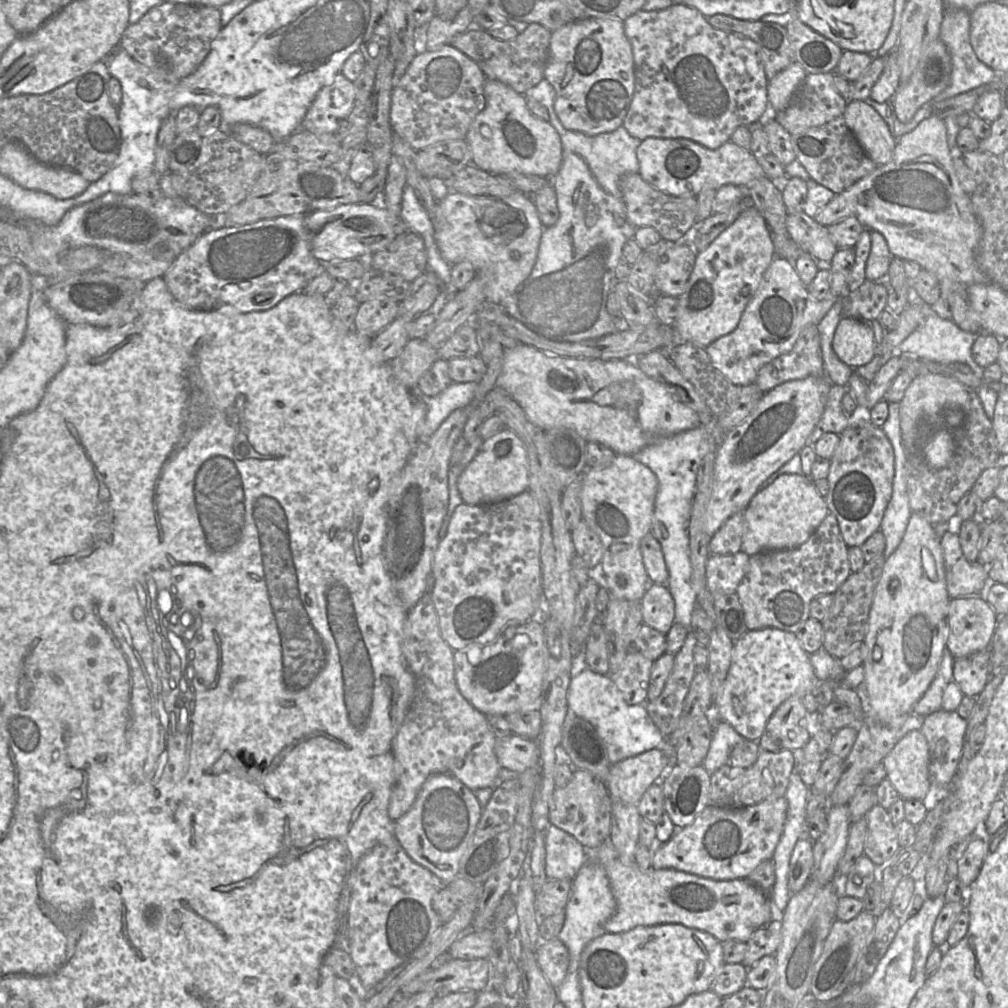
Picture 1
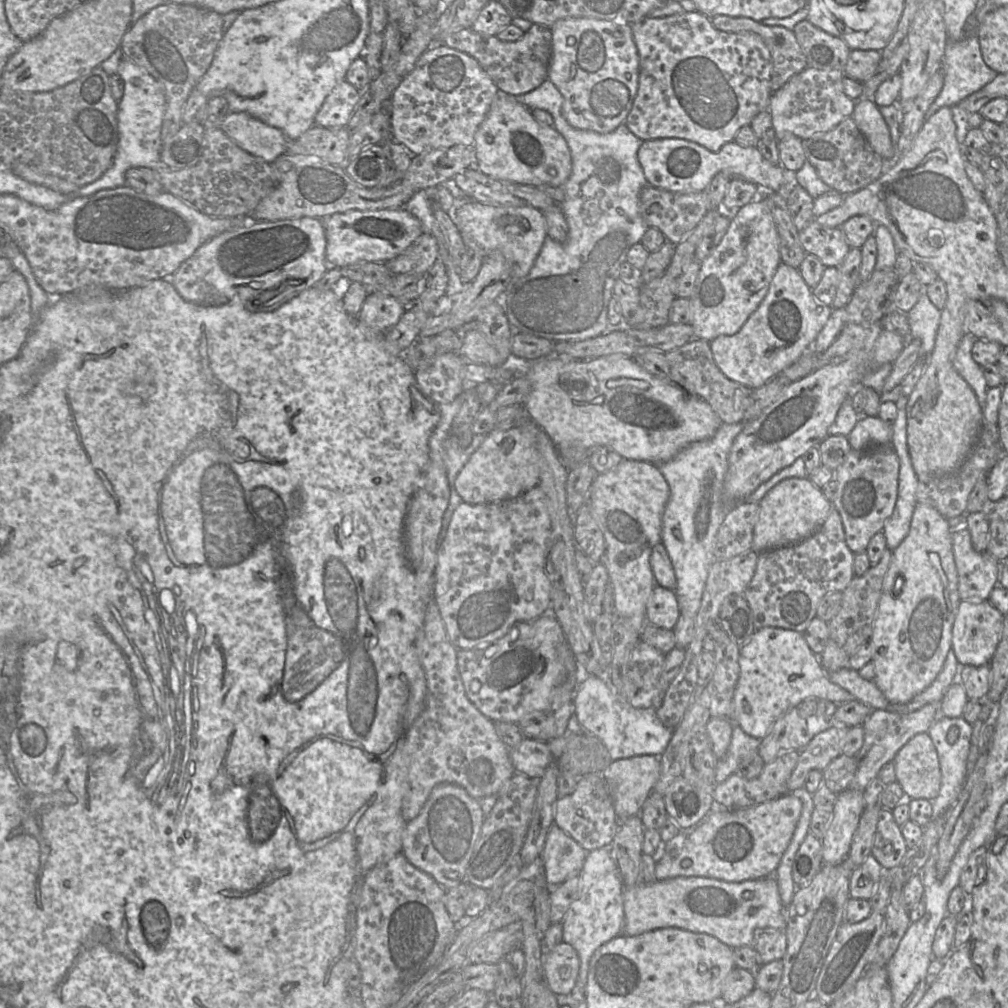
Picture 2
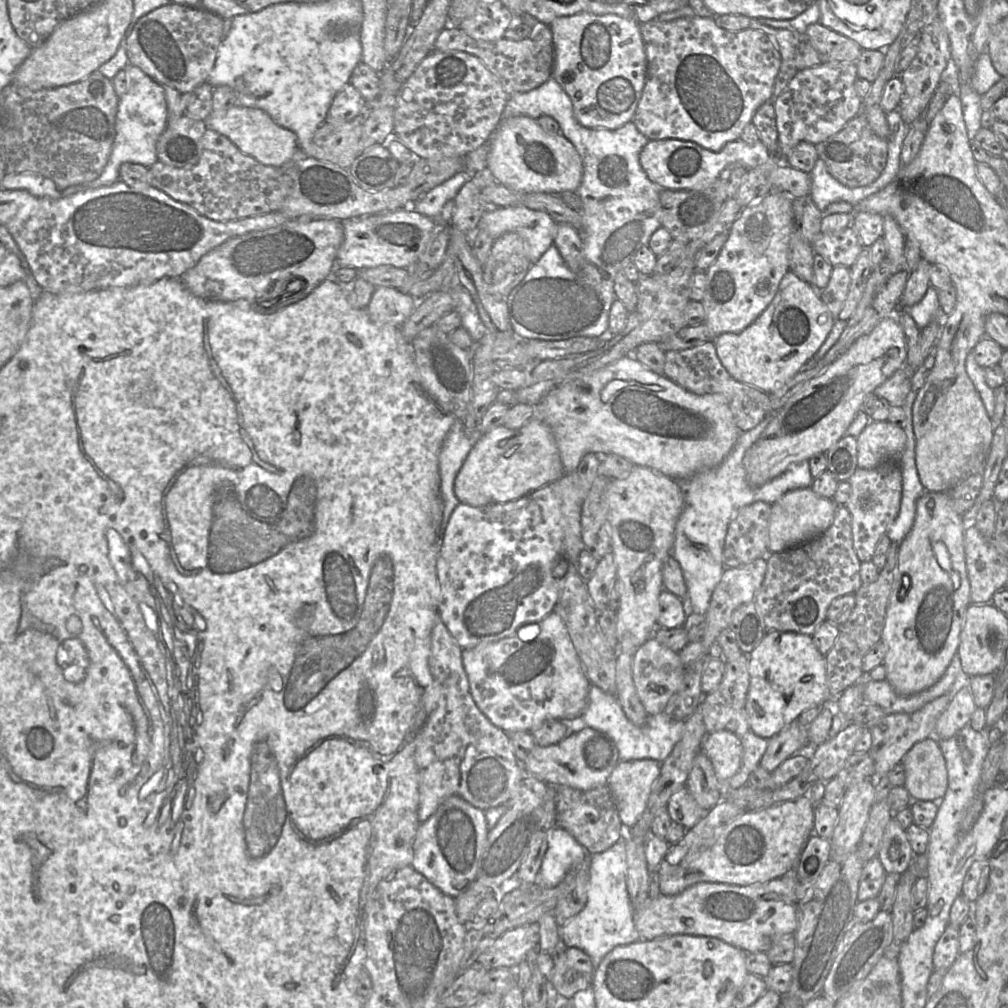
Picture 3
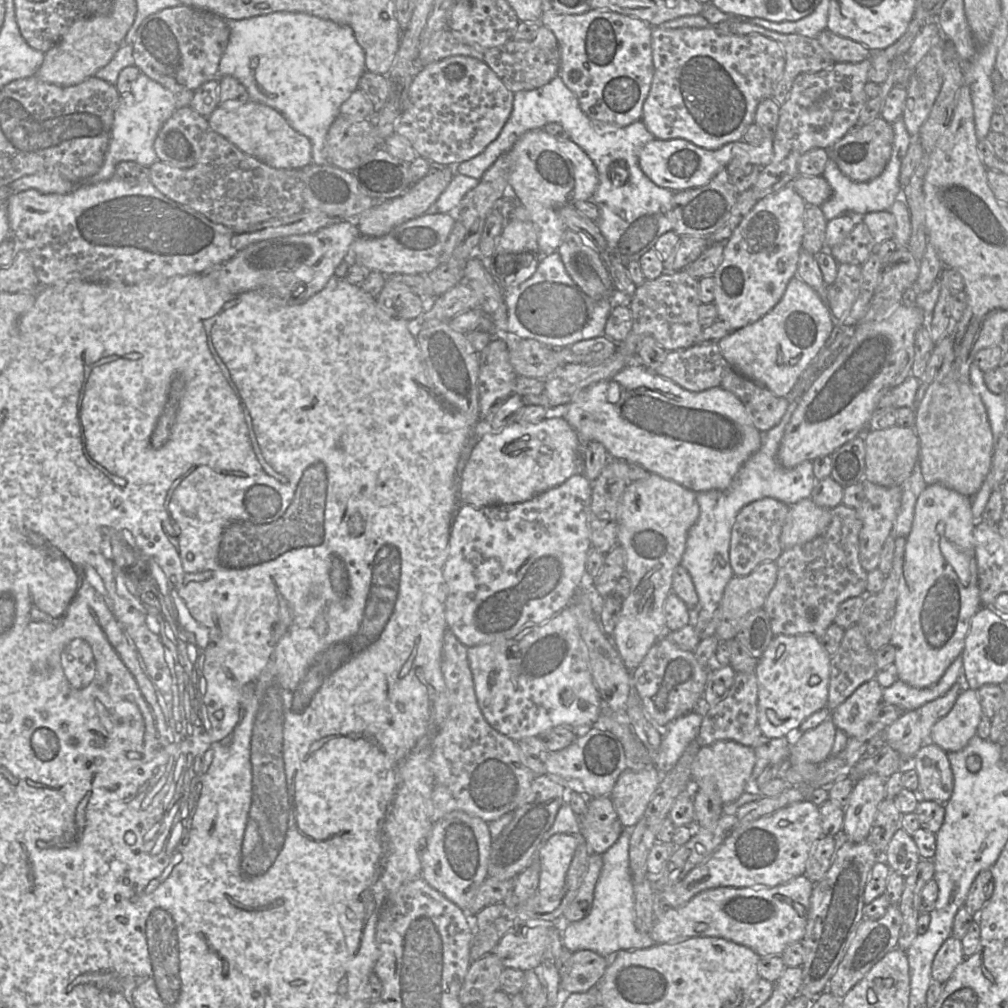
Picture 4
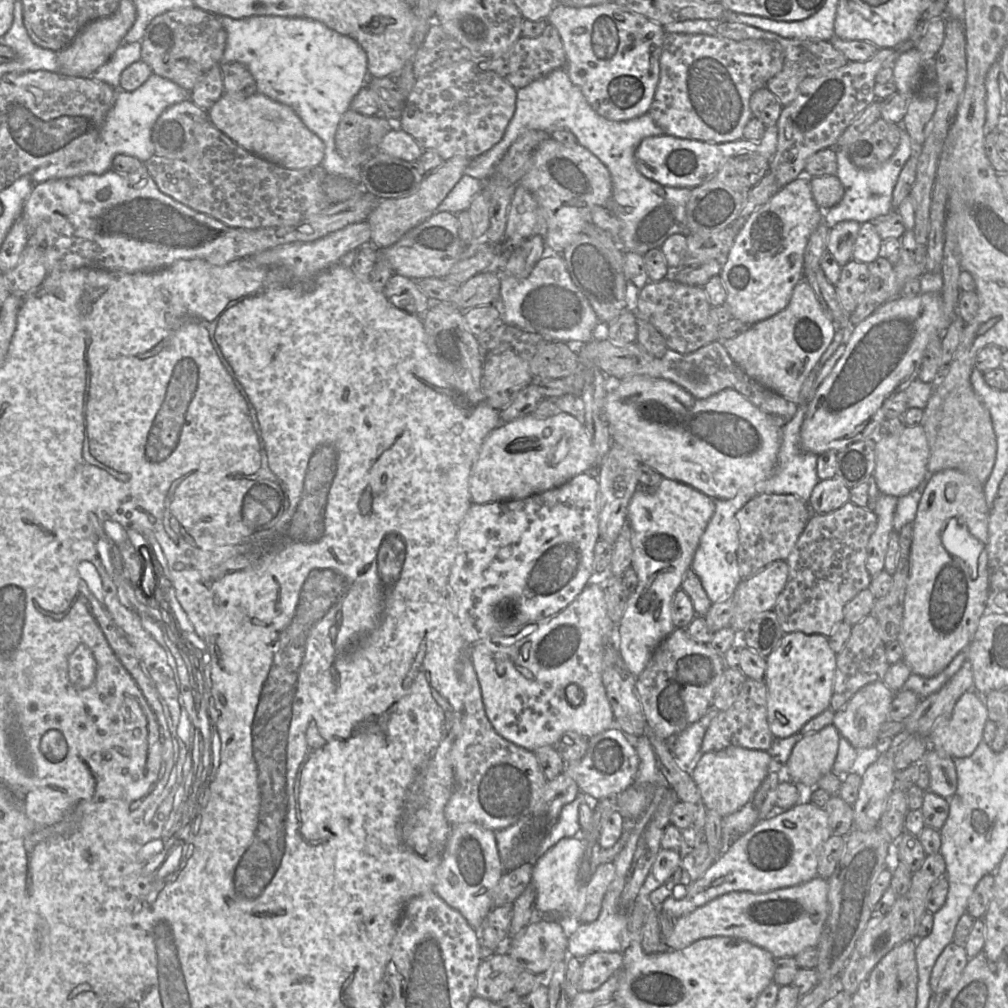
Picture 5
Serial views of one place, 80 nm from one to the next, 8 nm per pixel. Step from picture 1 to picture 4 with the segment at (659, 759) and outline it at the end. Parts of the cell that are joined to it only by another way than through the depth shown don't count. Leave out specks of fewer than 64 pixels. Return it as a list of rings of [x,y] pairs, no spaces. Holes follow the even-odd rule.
[[[654,764],[640,770],[627,768],[618,777],[610,797],[624,827],[635,826],[643,816],[662,778]]]

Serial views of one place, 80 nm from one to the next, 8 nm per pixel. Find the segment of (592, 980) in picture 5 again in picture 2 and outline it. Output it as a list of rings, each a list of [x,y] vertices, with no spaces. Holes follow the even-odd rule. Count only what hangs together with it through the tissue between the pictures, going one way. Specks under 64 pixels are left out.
[[[561,942],[541,955],[544,981],[553,993],[567,995],[573,990],[580,970],[577,951],[569,944]]]

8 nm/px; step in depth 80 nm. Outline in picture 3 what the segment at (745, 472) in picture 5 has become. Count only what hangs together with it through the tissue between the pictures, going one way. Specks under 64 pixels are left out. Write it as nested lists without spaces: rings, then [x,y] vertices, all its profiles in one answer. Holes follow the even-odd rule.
[[[634,355],[624,356],[591,374],[563,382],[536,404],[535,409],[535,419],[544,421],[554,435],[566,473],[575,471],[586,453],[594,452],[617,454],[635,465],[682,481],[720,465],[741,434],[723,395],[698,395],[688,391],[666,376],[651,371]]]

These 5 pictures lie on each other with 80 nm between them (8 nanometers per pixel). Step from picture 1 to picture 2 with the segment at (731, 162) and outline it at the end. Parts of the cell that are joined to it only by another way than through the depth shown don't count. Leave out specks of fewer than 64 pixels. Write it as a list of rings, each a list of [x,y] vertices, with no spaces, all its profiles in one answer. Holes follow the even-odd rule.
[[[653,139],[642,143],[637,157],[648,184],[674,193],[701,192],[718,173],[725,173],[731,178],[742,178],[777,192],[785,182],[781,164],[771,164],[755,146],[743,147],[734,141],[725,144],[718,152],[711,152],[684,139]]]

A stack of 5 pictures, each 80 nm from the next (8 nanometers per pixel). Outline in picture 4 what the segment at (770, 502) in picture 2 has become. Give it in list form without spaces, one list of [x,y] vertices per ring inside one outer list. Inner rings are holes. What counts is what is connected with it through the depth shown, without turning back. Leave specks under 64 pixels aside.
[[[811,498],[790,505],[780,535],[782,548],[787,550],[821,535],[831,522],[830,510],[816,505]]]

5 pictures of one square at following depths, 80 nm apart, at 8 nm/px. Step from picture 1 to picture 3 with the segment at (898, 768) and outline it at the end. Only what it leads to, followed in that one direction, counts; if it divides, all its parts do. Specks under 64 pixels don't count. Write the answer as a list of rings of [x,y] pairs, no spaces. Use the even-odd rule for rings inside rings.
[[[928,737],[917,742],[904,755],[901,764],[905,769],[904,788],[913,800],[938,803],[946,793],[948,774],[938,739]]]

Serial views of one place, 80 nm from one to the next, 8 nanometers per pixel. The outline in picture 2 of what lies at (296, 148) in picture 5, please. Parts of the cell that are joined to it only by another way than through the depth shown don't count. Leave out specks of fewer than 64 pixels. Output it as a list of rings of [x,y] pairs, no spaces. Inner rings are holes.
[[[229,113],[219,128],[241,149],[267,163],[287,151],[289,141],[281,130],[247,113]]]

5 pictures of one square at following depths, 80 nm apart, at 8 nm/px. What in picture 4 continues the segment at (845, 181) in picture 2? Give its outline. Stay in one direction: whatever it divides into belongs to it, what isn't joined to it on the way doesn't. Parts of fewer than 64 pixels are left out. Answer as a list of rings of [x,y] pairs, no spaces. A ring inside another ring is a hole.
[[[881,116],[863,126],[854,126],[842,138],[826,148],[829,159],[835,161],[839,170],[855,182],[868,182],[878,177],[885,169],[893,148],[892,124]]]

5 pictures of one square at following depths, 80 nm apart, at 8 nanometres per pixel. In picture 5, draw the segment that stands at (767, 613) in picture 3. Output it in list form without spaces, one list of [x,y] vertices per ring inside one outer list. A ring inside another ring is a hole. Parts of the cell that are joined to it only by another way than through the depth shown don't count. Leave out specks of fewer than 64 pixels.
[[[847,502],[840,508],[826,514],[811,515],[788,558],[788,579],[777,598],[773,611],[777,614],[783,631],[803,632],[829,636],[837,623],[843,622],[843,607],[859,592],[869,588],[871,575],[866,569],[867,544],[877,526],[873,511]]]

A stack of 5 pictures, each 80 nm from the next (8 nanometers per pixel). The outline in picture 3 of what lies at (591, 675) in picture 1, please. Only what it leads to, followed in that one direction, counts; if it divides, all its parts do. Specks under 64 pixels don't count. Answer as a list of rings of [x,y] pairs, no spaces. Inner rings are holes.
[[[593,684],[590,686],[588,703],[581,719],[587,727],[604,732],[614,741],[620,761],[652,759],[662,763],[670,755],[685,730],[685,721],[673,720],[663,712],[648,715],[644,725],[636,726],[627,718],[615,694],[607,693]]]

